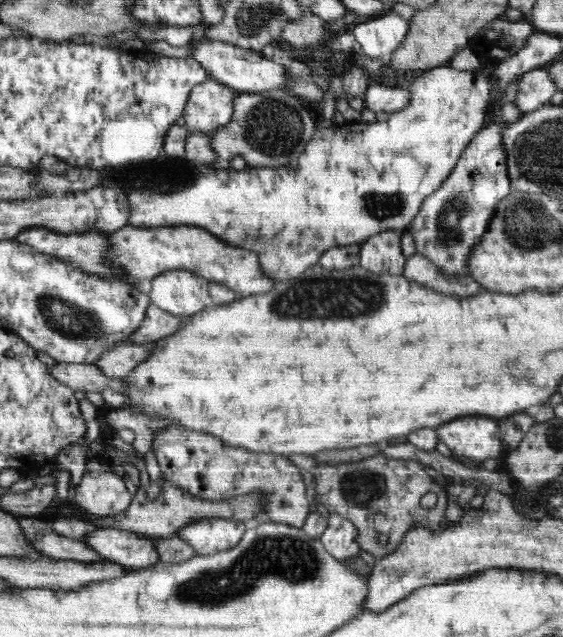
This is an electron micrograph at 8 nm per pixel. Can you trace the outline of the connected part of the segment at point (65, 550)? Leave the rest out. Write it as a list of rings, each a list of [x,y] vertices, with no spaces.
[[[22,516],[21,518],[19,518],[18,521],[19,521],[19,526],[23,527],[24,535],[26,535],[27,538],[31,540],[32,547],[34,547],[36,550],[38,550],[39,554],[42,554],[43,558],[50,558],[50,559],[56,559],[56,560],[80,561],[80,562],[84,562],[86,564],[88,564],[88,563],[105,563],[106,561],[110,561],[110,560],[105,560],[105,558],[102,558],[95,550],[92,550],[90,547],[88,547],[88,545],[86,545],[86,543],[84,543],[80,540],[70,539],[68,537],[58,535],[58,533],[56,533],[56,531],[51,526],[49,526],[48,523],[46,523],[46,520],[43,520],[41,517],[37,517],[37,516],[24,517],[24,516]]]

